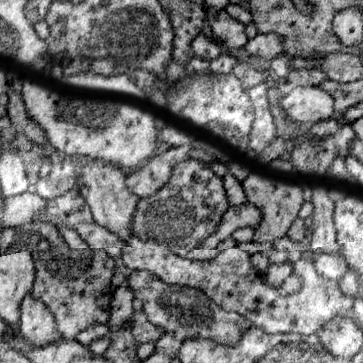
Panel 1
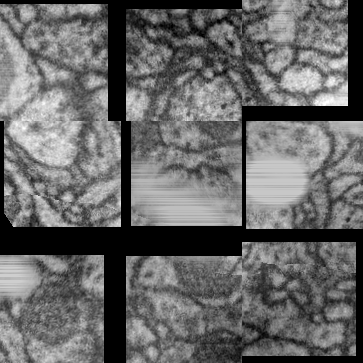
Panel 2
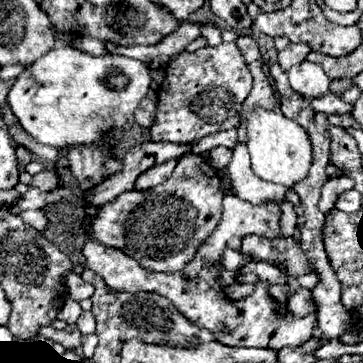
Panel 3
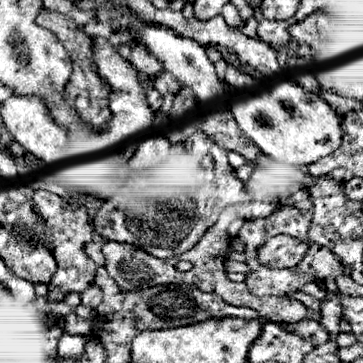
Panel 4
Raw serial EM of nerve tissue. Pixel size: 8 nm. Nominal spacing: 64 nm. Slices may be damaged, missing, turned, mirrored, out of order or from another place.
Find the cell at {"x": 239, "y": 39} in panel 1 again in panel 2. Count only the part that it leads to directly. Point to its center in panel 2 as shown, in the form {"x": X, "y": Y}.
{"x": 224, "y": 36}

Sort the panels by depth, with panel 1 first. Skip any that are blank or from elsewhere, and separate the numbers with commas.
1, 3, 2, 4

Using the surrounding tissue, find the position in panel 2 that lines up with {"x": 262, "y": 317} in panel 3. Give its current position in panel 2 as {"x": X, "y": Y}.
{"x": 298, "y": 314}

